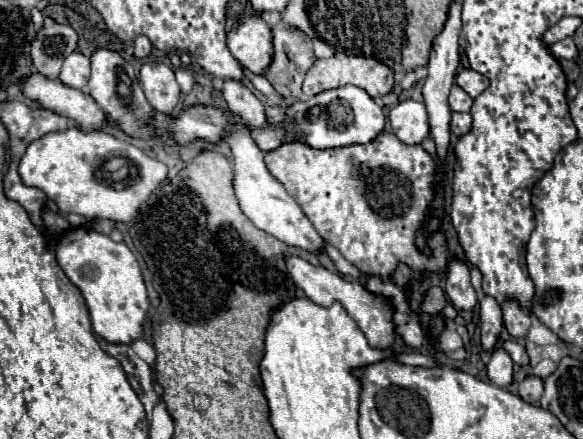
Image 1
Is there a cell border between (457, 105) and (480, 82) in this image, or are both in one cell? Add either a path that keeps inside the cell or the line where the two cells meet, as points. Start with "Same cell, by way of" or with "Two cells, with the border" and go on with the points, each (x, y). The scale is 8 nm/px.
Two cells, with the border (455, 82), (460, 87), (462, 87), (462, 89), (464, 89), (464, 91), (466, 91), (466, 93), (470, 95), (470, 97), (474, 98)

